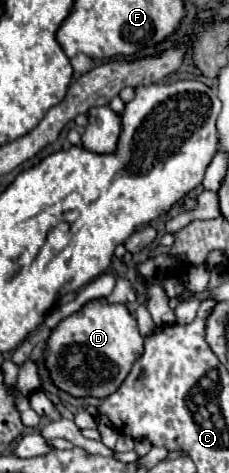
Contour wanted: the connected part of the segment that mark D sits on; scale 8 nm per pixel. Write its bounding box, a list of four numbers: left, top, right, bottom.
[44,300,144,398]

